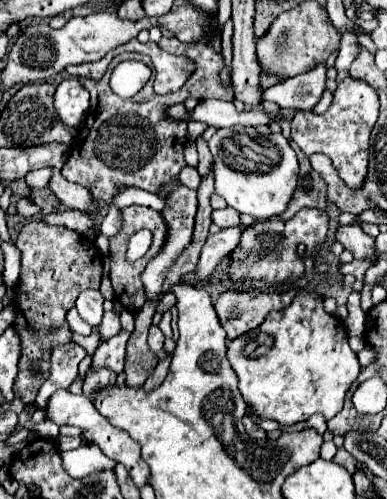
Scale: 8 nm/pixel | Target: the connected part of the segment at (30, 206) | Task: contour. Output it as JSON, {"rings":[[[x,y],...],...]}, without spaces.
{"rings":[[[20,199],[16,207],[18,207],[20,217],[34,217],[38,213],[38,205],[32,199]]]}

